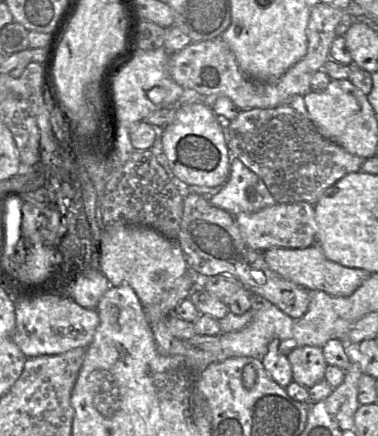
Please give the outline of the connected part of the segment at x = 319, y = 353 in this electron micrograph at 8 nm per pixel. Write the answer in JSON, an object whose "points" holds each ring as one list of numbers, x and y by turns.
{"points":[[301,346,288,354,293,380,307,389,325,379,327,362,323,349,318,346]]}

